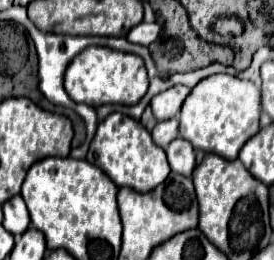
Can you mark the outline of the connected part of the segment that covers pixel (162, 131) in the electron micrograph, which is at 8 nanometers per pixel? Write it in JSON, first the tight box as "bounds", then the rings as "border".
{"bounds":[151,118,179,148],"border":[[[171,118],[171,120],[165,120],[165,122],[157,122],[157,126],[151,132],[153,142],[157,146],[161,146],[161,148],[167,148],[169,142],[177,138],[177,128],[179,128],[179,120],[177,118]]]}

